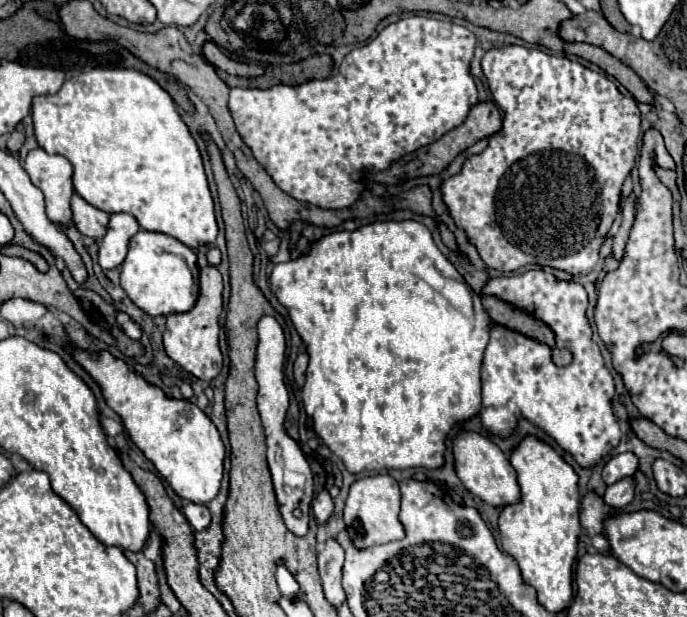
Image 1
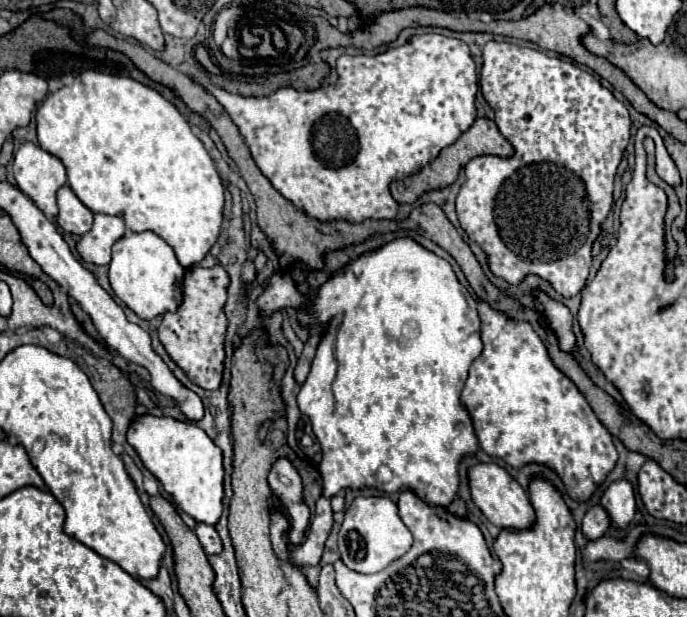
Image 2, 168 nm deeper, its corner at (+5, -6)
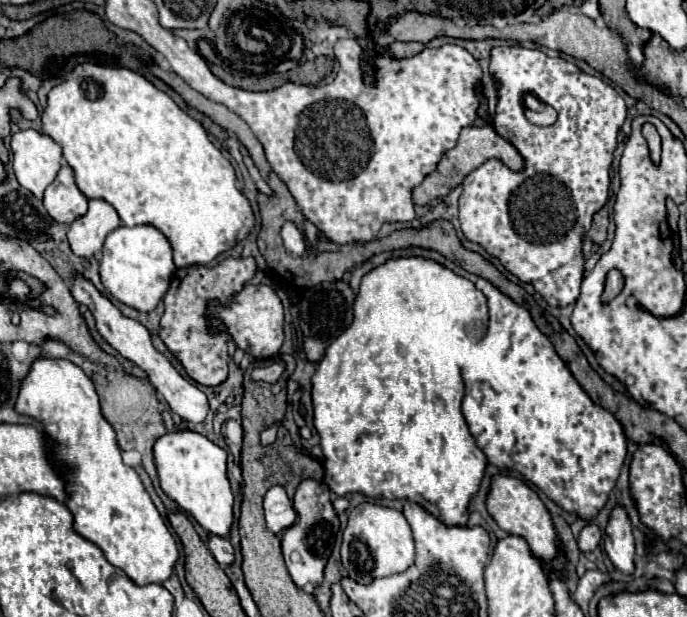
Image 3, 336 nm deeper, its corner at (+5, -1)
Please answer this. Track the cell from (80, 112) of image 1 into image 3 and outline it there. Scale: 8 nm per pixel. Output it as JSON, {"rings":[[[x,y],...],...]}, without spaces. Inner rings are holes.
{"rings":[[[92,63],[78,65],[74,69],[74,79],[66,79],[64,83],[56,85],[50,91],[50,95],[48,95],[48,107],[44,109],[42,123],[44,123],[44,133],[48,137],[52,137],[62,147],[64,159],[74,169],[78,189],[88,199],[104,199],[104,201],[108,201],[118,211],[118,215],[120,215],[120,219],[122,219],[122,223],[126,227],[154,225],[156,229],[160,229],[166,235],[166,239],[170,241],[170,245],[172,245],[176,267],[206,265],[206,263],[214,261],[220,253],[230,251],[238,241],[246,239],[250,235],[250,231],[254,229],[254,223],[256,223],[254,211],[252,211],[250,201],[246,199],[246,195],[236,189],[236,175],[234,175],[234,167],[230,165],[230,161],[214,147],[214,143],[208,139],[206,129],[196,119],[192,119],[188,113],[184,113],[164,91],[160,91],[158,87],[154,87],[140,73],[136,73],[132,69],[126,69],[126,67],[102,67],[102,65],[92,65]]]}

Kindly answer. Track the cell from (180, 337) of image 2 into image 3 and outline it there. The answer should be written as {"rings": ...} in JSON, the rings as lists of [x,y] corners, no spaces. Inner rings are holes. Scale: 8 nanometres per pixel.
{"rings":[[[240,257],[240,259],[224,259],[216,267],[206,265],[192,265],[184,269],[176,269],[172,275],[170,289],[164,295],[164,315],[160,319],[160,339],[170,349],[170,353],[182,363],[186,373],[200,385],[220,385],[228,377],[228,335],[210,335],[208,333],[208,319],[204,317],[204,309],[208,301],[222,299],[228,301],[236,291],[244,287],[256,275],[258,267],[254,257]]]}

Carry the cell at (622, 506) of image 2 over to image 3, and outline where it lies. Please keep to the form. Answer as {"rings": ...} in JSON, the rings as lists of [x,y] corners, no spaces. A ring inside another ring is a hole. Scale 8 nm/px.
{"rings":[[[616,507],[612,511],[610,523],[606,527],[606,541],[604,549],[612,561],[612,565],[630,575],[634,573],[634,537],[632,537],[632,527],[626,511],[622,507]]]}

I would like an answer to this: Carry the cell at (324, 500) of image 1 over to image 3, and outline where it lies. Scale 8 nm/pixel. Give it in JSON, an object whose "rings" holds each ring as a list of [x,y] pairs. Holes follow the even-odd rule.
{"rings":[[[306,479],[300,483],[296,495],[294,495],[294,509],[298,513],[296,521],[286,529],[282,537],[282,553],[286,567],[294,579],[294,583],[302,589],[316,589],[324,581],[324,567],[328,563],[328,557],[334,547],[334,537],[340,529],[338,515],[330,501],[330,489],[322,481]]]}

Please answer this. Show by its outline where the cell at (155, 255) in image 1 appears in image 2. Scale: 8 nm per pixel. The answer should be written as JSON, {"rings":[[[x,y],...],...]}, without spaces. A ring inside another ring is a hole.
{"rings":[[[128,232],[122,236],[112,248],[108,278],[112,292],[144,320],[152,320],[154,316],[166,312],[176,312],[182,304],[182,300],[176,300],[176,292],[182,288],[184,268],[170,244],[166,244],[154,232]]]}

